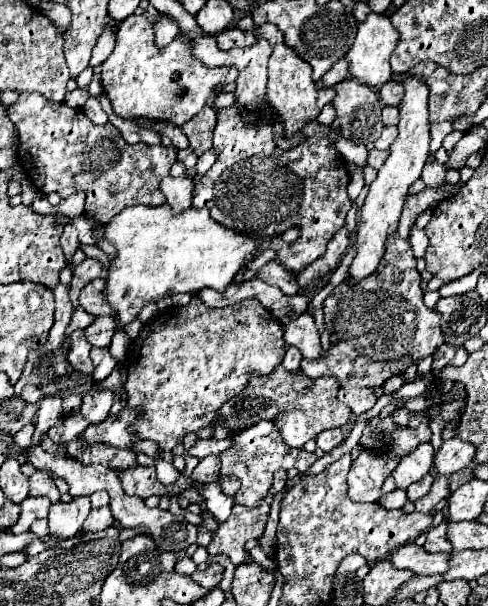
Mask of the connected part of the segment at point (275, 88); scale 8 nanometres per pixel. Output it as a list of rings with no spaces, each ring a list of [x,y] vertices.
[[[244,16],[238,22],[240,30],[250,30],[262,38],[266,38],[272,46],[272,56],[268,62],[268,102],[276,108],[276,112],[282,116],[282,124],[284,124],[284,132],[290,138],[292,134],[296,134],[308,120],[316,118],[322,110],[322,106],[326,102],[330,102],[334,98],[334,90],[332,88],[318,88],[316,82],[312,80],[312,70],[308,66],[306,60],[302,60],[294,48],[284,44],[284,34],[274,26],[274,24],[260,24],[256,26],[252,22],[250,16]]]

